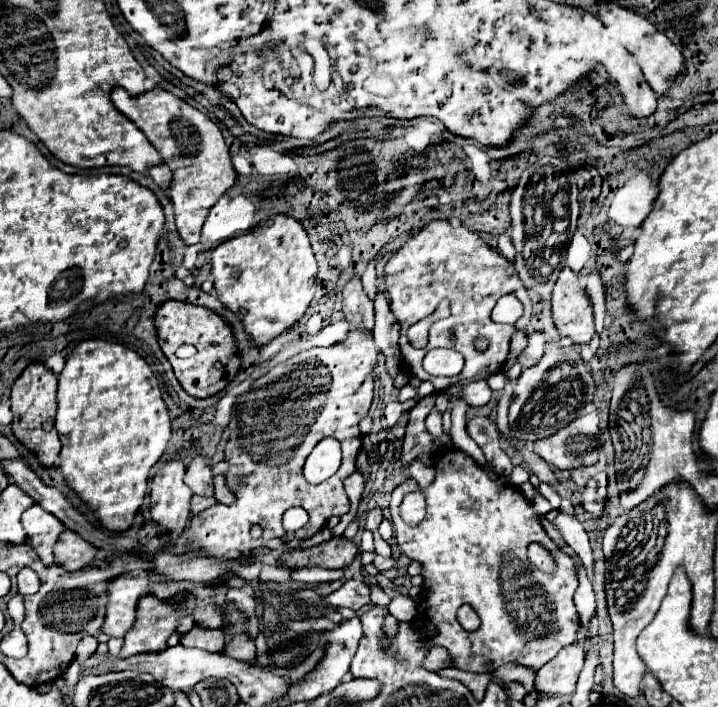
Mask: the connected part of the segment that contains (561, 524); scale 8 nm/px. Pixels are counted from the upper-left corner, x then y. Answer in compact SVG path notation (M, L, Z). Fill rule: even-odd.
M560 514L554 520L554 524L560 530L560 534L564 536L566 544L580 556L580 560L584 564L584 570L586 570L586 576L592 580L594 578L594 558L592 558L588 534L582 528L582 524L574 516L566 516L566 514Z

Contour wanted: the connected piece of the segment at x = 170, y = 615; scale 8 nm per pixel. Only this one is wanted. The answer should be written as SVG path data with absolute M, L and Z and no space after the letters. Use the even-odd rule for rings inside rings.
M146 594L138 600L136 608L136 622L124 636L124 646L120 656L128 658L142 652L160 652L166 648L166 640L180 618L186 612L184 600L162 602L154 594Z

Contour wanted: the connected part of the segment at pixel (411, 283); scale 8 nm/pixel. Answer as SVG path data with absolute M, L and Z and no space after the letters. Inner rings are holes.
M432 220L418 234L414 234L400 250L392 254L384 272L386 272L386 292L390 298L390 310L400 324L400 352L404 358L404 368L408 370L408 374L432 382L436 392L446 390L458 380L470 380L482 372L496 372L506 362L506 354L510 350L510 336L520 326L492 322L490 312L500 296L508 292L518 294L518 298L524 302L524 312L526 312L526 316L522 318L530 320L532 314L532 304L528 304L528 298L524 298L526 290L518 280L512 262L508 262L504 256L494 252L480 238L478 232L472 232L464 224L454 228L448 220ZM442 300L450 300L450 310L452 310L452 314L446 318L446 324L436 324L436 328L430 330L426 348L422 350L412 348L406 330L418 320L430 316ZM448 332L456 334L454 342L448 340ZM480 338L488 340L488 350L476 348L476 340ZM438 346L454 348L464 356L466 364L458 376L434 378L424 372L422 368L424 354L430 348L438 348Z

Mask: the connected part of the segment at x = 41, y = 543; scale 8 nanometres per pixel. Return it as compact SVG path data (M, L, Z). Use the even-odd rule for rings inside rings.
M32 504L22 514L22 526L42 564L50 566L54 562L54 544L58 542L58 536L64 532L66 526L54 514L46 512L40 504Z

